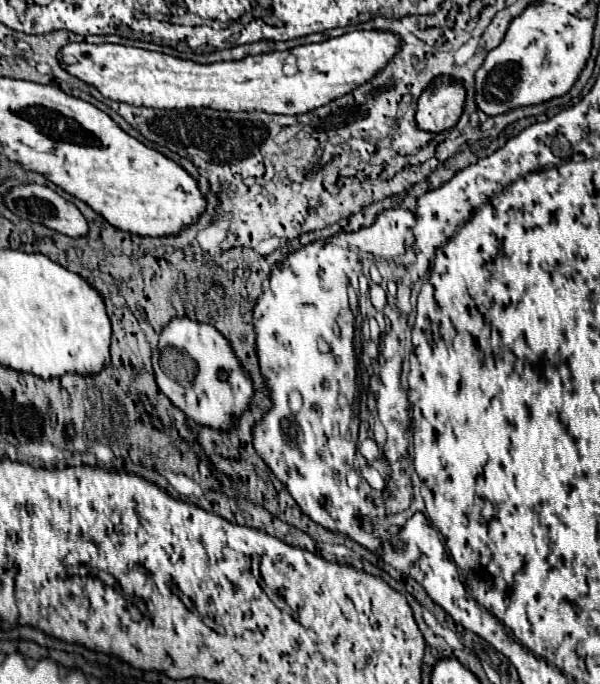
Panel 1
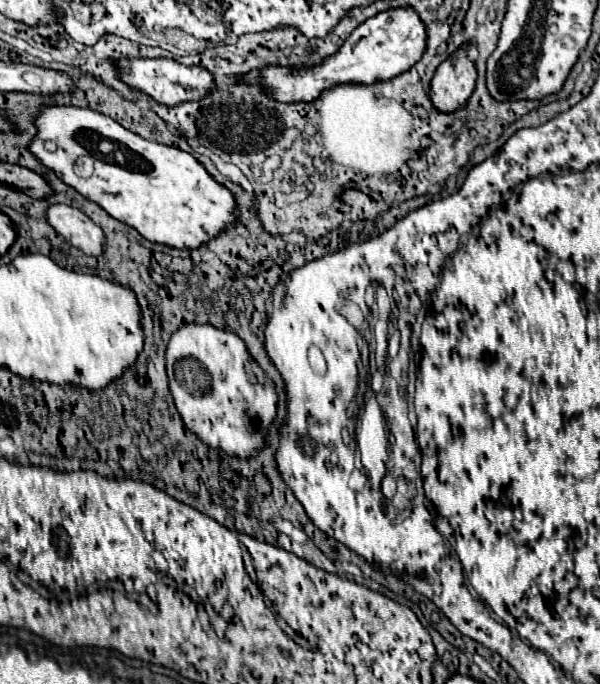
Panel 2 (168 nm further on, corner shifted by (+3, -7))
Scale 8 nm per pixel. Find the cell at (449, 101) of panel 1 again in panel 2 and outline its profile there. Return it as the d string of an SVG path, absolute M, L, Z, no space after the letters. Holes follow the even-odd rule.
M462 44L436 70L430 98L442 112L454 112L466 104L476 86L476 66L466 56L468 44Z

